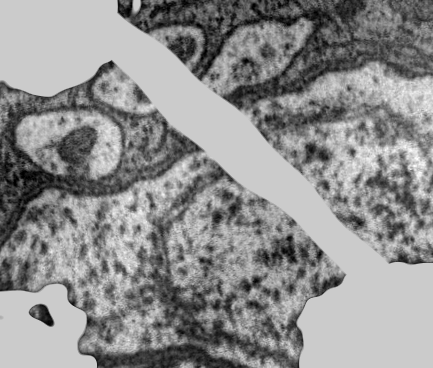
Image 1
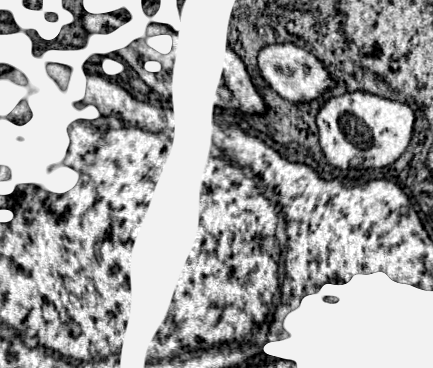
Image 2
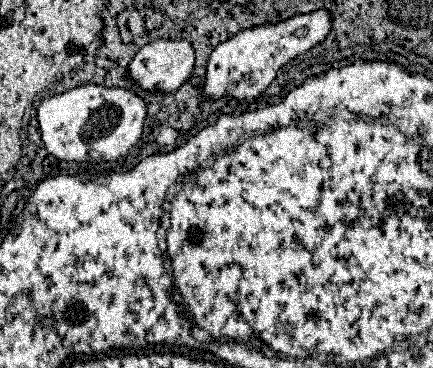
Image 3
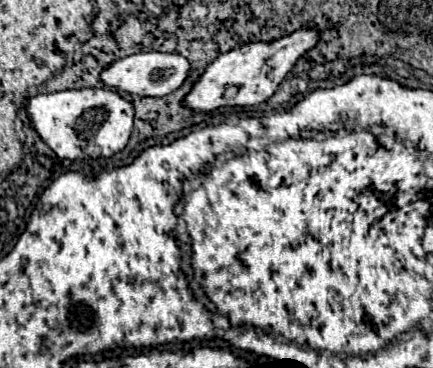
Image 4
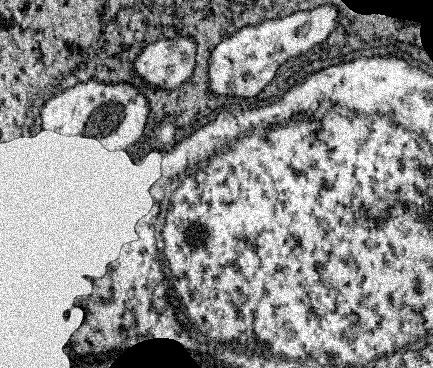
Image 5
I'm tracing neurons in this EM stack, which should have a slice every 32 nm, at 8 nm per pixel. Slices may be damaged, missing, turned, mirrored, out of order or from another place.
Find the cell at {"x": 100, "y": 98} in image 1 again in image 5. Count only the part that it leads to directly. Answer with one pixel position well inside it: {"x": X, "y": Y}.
{"x": 168, "y": 64}

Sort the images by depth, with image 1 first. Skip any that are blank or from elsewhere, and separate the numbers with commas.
1, 4, 2, 3, 5

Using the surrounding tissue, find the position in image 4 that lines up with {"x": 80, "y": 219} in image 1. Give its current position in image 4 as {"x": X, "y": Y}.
{"x": 95, "y": 208}

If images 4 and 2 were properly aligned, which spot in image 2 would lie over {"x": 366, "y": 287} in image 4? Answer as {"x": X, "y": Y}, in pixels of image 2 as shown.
{"x": 59, "y": 290}

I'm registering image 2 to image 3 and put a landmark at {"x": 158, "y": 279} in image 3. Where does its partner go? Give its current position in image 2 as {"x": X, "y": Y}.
{"x": 294, "y": 284}

